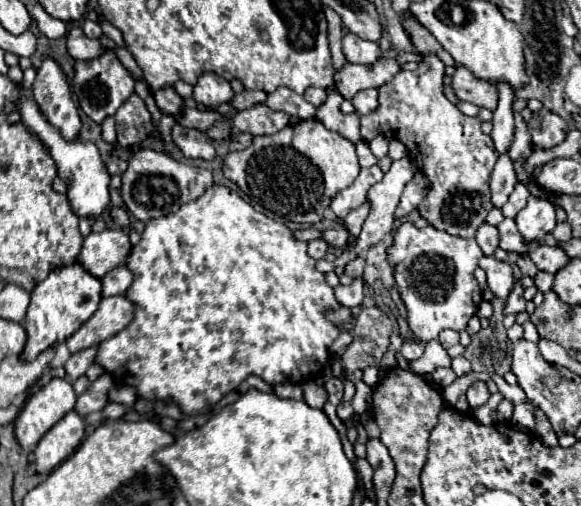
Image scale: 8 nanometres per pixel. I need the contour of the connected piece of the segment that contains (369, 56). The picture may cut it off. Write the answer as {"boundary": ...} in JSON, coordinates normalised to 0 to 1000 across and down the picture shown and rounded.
{"boundary":[[[602,63],[589,75],[589,103],[596,111],[596,123],[630,126],[630,130],[644,126],[654,115],[654,91],[647,83],[627,83]]]}

